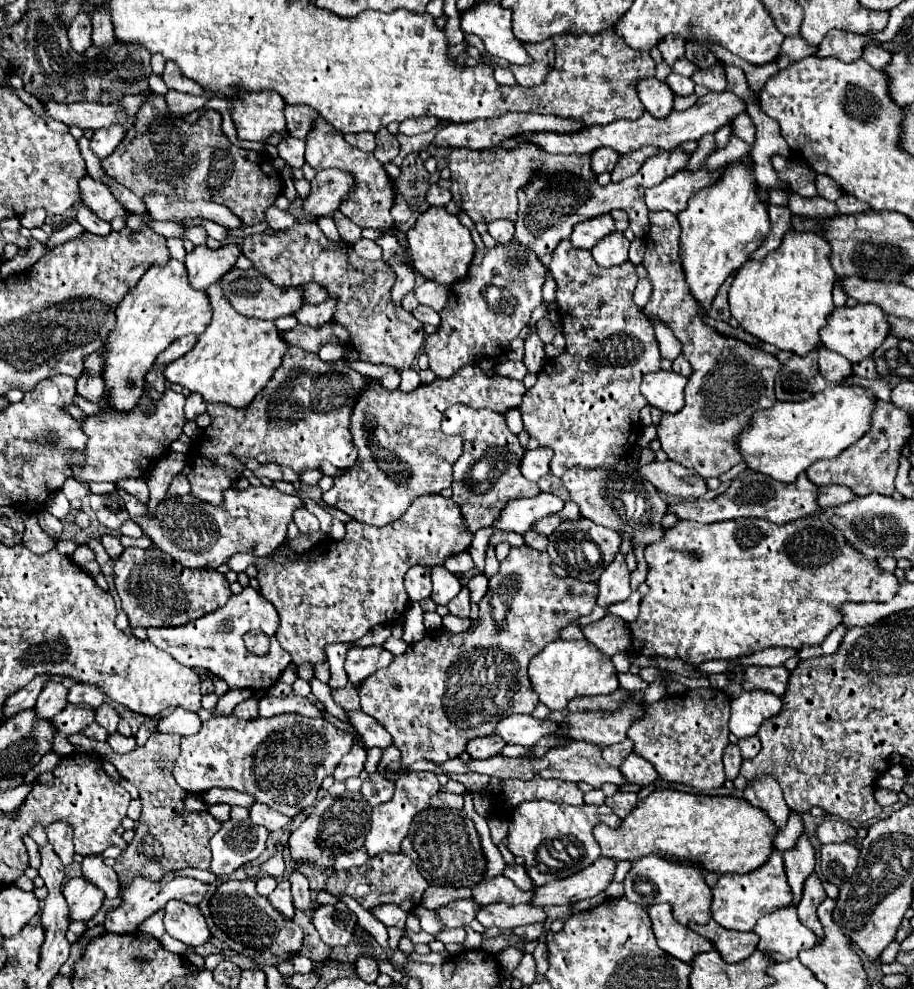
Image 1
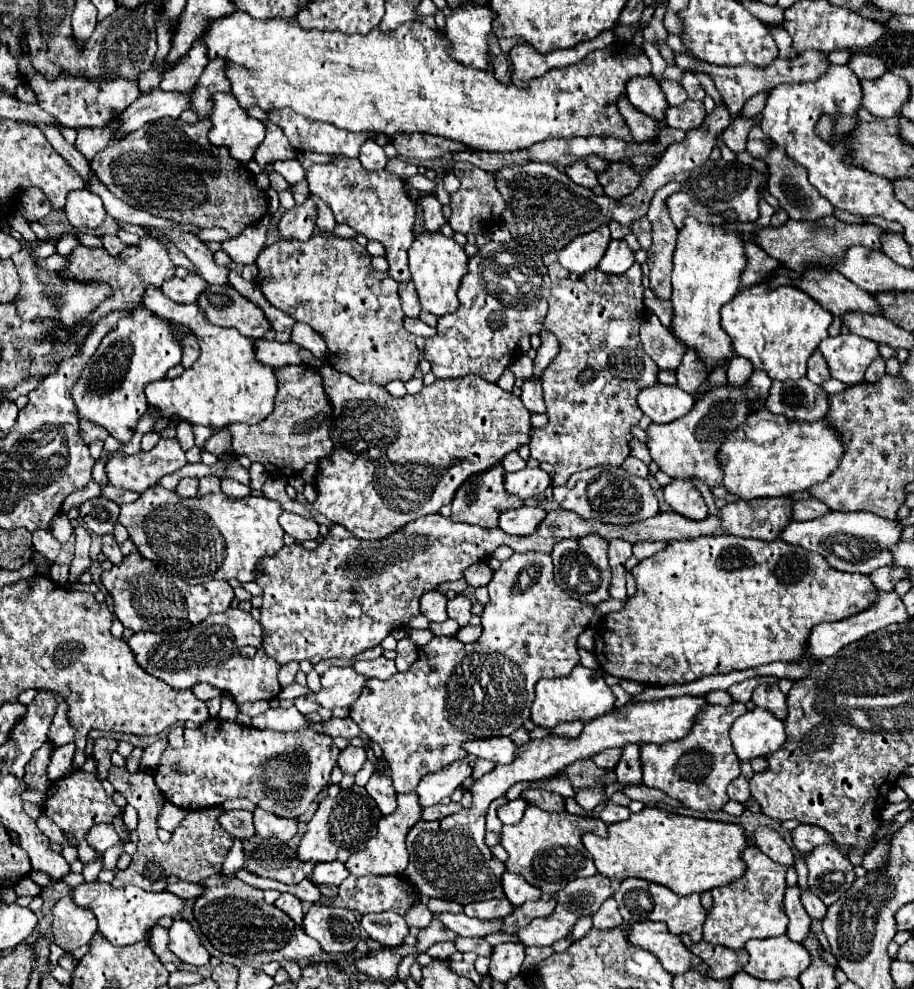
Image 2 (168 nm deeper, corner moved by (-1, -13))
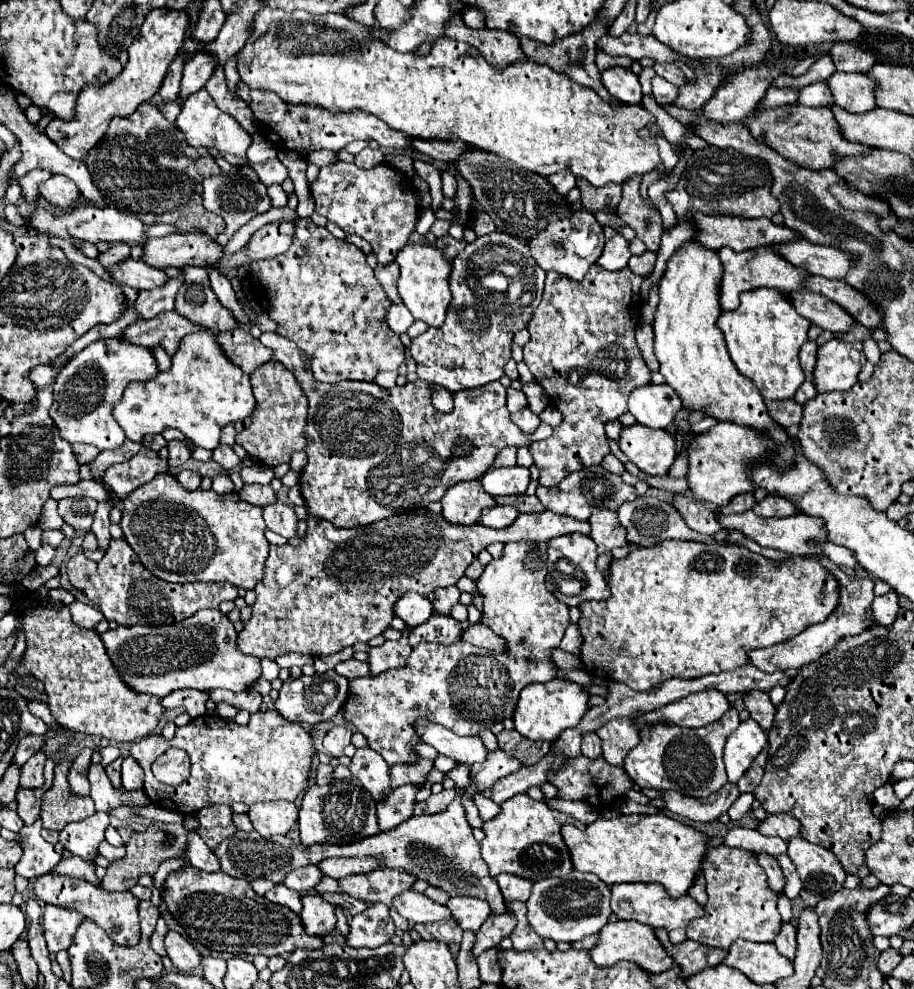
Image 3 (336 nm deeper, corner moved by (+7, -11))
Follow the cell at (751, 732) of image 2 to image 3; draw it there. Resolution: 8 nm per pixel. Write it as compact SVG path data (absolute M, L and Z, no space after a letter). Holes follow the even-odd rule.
M745 720L733 730L725 744L725 770L729 776L729 782L737 784L737 780L747 772L755 756L767 746L767 734L755 720Z

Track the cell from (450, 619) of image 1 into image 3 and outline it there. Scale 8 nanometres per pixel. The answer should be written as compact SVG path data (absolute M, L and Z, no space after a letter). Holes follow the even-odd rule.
M473 624L469 626L469 630L463 636L463 642L469 642L473 646L479 648L487 648L491 652L503 652L503 638L495 636L495 632L491 632L491 628L487 628L485 624Z

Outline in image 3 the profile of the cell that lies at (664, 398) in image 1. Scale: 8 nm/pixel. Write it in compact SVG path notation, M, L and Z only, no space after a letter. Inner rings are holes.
M645 384L629 396L629 412L647 428L665 428L679 410L679 396L675 396L669 384Z

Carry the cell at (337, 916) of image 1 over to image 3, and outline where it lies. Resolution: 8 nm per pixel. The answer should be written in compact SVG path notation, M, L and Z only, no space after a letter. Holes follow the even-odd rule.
M319 894L303 896L301 920L311 936L329 936L335 930L335 906L325 902Z

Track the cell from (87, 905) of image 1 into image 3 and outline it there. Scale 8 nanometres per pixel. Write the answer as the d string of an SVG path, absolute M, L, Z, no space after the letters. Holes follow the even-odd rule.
M51 904L43 908L43 932L51 954L57 954L69 948L81 920L83 920L83 914L71 912L67 908L51 906Z

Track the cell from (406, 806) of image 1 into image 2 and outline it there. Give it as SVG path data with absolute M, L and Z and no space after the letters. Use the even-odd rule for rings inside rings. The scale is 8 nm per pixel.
M417 792L397 794L397 810L393 814L389 814L389 816L383 816L379 820L379 826L377 826L377 836L367 842L367 848L363 852L353 854L345 862L349 872L353 876L385 876L385 874L401 876L403 870L407 868L407 862L409 862L405 838L407 838L407 832L411 830L411 826L421 820L421 812L423 812L423 806L419 802Z

